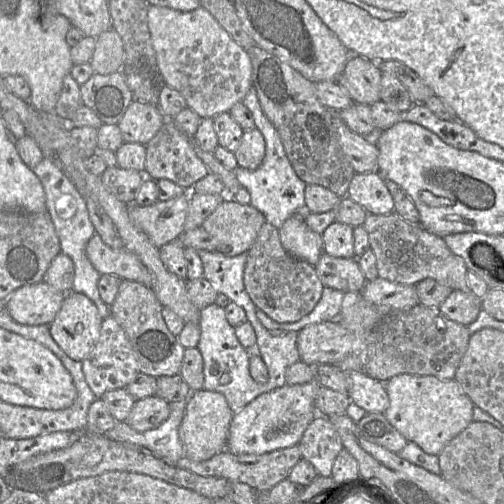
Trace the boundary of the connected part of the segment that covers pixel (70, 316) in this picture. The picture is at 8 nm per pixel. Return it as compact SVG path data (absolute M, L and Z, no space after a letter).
M67 292L49 331L55 342L73 360L82 361L100 334L103 318L85 294Z

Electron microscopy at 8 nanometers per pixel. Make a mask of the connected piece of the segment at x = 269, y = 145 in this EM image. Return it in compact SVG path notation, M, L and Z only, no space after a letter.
M253 85L243 98L242 103L252 113L255 126L264 137L266 152L262 164L257 169L249 170L238 166L234 172L240 185L249 191L250 204L263 213L267 222L279 229L290 216L305 212L306 183L299 178L292 167L279 133L264 114Z

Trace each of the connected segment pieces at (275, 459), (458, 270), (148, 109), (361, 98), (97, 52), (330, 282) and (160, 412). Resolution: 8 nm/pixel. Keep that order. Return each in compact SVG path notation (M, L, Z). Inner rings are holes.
M298 445L261 455L236 455L225 449L210 459L201 462L192 461L184 456L177 462L176 467L186 469L200 476L225 478L232 482L247 484L258 492L269 492L278 483L288 478L291 469L301 459L302 455Z
M394 211L384 215L368 213L363 226L376 256L378 277L414 286L423 279L432 278L452 290L471 292L463 259L448 248L443 237L405 221Z
M134 100L118 127L124 142L146 145L167 120L158 105Z
M352 55L337 83L355 103L372 105L380 101L382 72L377 62Z
M111 28L98 37L90 65L96 74L108 75L124 67L124 44L118 32Z
M323 253L314 267L324 286L343 292L360 292L367 282L356 257L340 258Z
M158 396L136 400L126 420L137 432L156 429L170 415L170 404Z

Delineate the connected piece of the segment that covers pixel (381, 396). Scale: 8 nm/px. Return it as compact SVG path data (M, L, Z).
M358 371L349 372L348 376L351 380L350 400L367 413L384 414L389 407L384 383Z

